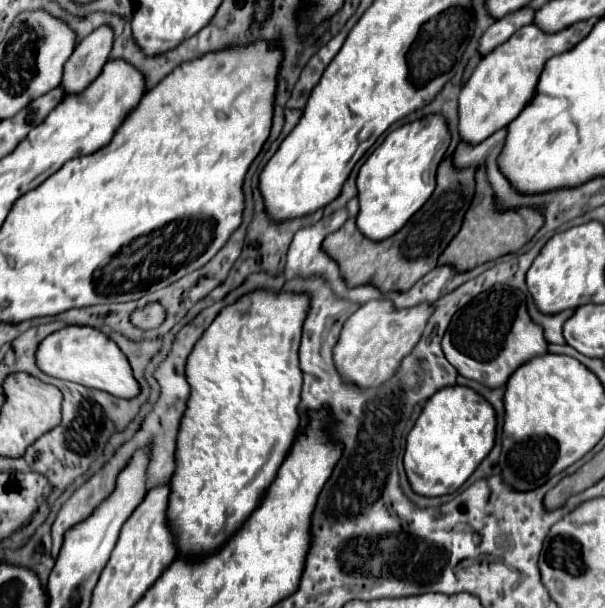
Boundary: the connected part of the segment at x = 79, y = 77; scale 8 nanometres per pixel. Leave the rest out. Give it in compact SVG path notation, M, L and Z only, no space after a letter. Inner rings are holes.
M101 25L91 35L87 35L73 51L65 63L65 73L61 85L65 93L83 91L103 69L113 47L113 29Z

